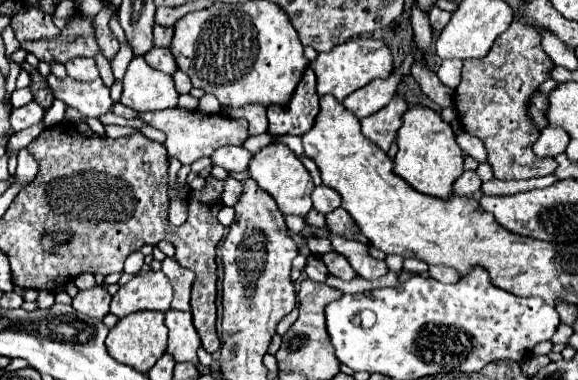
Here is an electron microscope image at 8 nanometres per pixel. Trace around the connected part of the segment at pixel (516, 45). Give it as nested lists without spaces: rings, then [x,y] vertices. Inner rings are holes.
[[[514,20],[508,30],[496,38],[484,58],[464,62],[462,82],[454,94],[454,108],[458,110],[464,132],[484,142],[494,178],[528,180],[556,170],[558,162],[554,158],[538,158],[532,152],[540,130],[526,112],[532,94],[550,78],[552,68],[554,62],[542,50],[542,36],[520,20]]]

